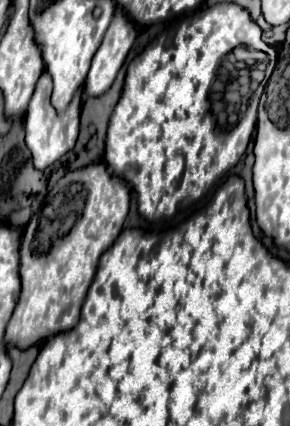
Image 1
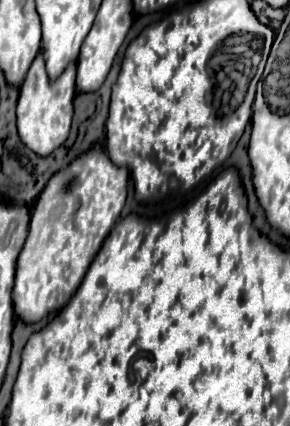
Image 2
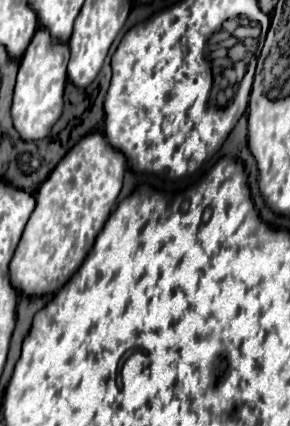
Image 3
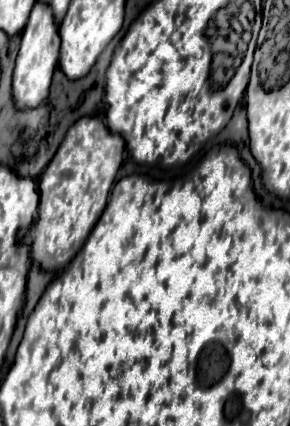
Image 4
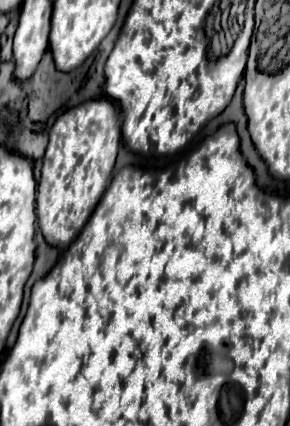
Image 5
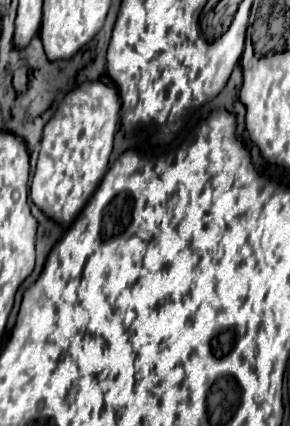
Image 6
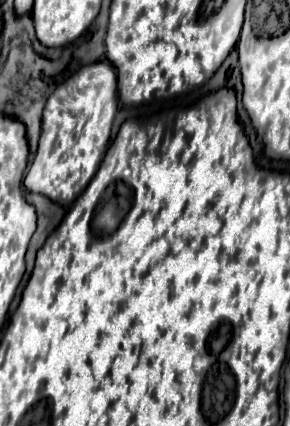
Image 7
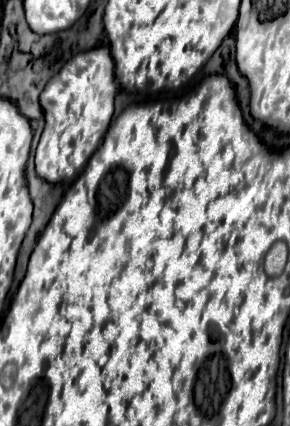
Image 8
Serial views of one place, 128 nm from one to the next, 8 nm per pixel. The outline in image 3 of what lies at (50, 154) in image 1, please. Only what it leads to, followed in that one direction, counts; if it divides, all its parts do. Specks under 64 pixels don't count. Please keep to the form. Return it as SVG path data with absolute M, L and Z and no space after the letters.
M38 26L20 60L20 70L18 70L16 88L14 88L14 102L12 102L14 128L24 140L46 138L50 134L52 124L60 118L68 58L70 58L68 46L56 44L56 40L48 36L48 30Z

